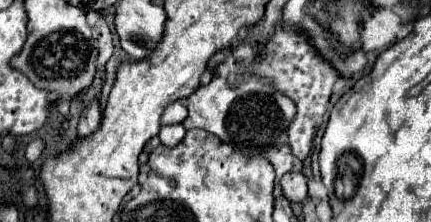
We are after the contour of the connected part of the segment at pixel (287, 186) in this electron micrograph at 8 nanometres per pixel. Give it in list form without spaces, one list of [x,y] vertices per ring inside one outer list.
[[[286,173],[282,177],[282,191],[288,197],[288,201],[304,203],[308,197],[308,187],[306,187],[304,175],[302,173]]]

